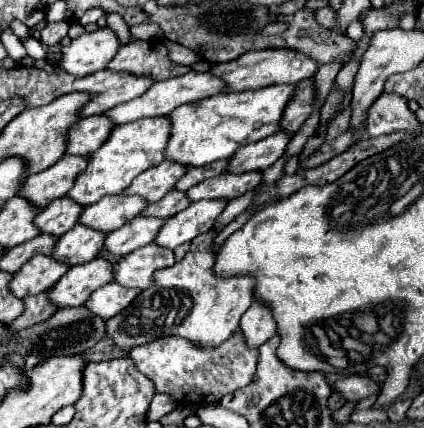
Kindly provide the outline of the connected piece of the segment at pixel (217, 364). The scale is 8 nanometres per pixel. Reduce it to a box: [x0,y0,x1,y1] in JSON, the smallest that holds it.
[130,331,258,405]

